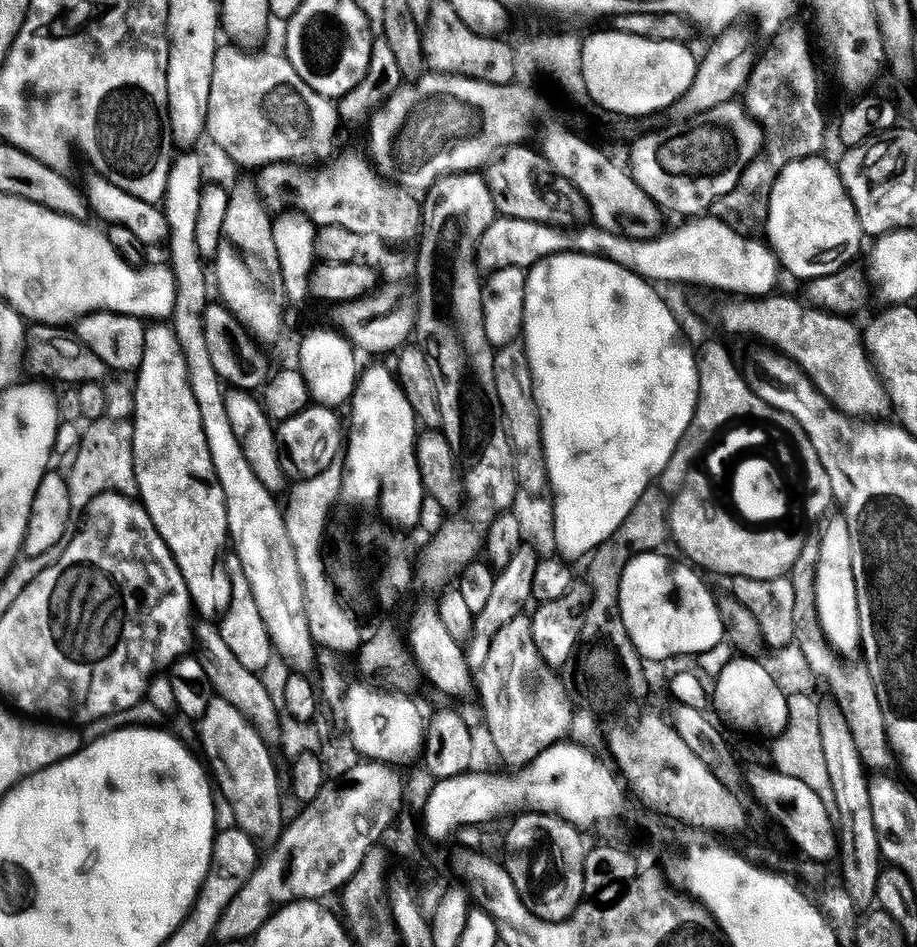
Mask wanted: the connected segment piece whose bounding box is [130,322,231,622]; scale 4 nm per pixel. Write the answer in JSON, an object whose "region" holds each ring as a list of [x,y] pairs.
{"region":[[[156,322],[146,331],[146,350],[136,377],[135,415],[130,423],[134,430],[134,470],[140,491],[139,503],[144,505],[158,534],[166,542],[186,582],[195,611],[200,611],[205,621],[215,621],[231,600],[231,585],[228,580],[216,577],[216,568],[218,572],[222,564],[222,553],[229,539],[228,503],[214,470],[214,458],[210,458],[210,446],[206,442],[206,430],[202,426],[202,410],[198,410],[198,402],[194,398],[194,390],[188,377],[188,361],[184,358],[175,327]]]}

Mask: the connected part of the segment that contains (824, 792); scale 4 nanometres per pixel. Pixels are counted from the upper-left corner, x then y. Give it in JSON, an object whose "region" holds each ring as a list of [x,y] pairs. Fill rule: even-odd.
{"region":[[[810,694],[788,696],[789,718],[787,728],[774,741],[772,752],[773,767],[780,773],[799,780],[813,790],[827,807],[833,807],[833,788],[830,786],[829,770],[826,765],[826,754],[823,753],[820,704]]]}

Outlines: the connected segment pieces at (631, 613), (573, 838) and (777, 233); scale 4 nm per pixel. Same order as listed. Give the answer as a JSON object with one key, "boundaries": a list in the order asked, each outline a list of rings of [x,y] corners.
{"boundaries":[[[[647,552],[634,558],[626,566],[626,574],[622,574],[622,622],[626,622],[630,642],[634,642],[638,654],[648,662],[700,656],[714,651],[724,636],[726,640],[724,614],[703,580],[705,577],[695,567],[679,563],[667,560],[660,552]]],[[[528,810],[525,811],[525,816],[520,816],[516,821],[513,822],[512,826],[506,832],[506,850],[504,855],[504,867],[511,876],[511,880],[515,884],[515,888],[520,894],[521,900],[526,904],[527,908],[532,914],[538,918],[542,918],[543,921],[564,921],[568,920],[569,917],[579,908],[581,902],[583,901],[584,895],[584,864],[585,858],[588,853],[588,846],[585,846],[584,840],[579,833],[580,830],[569,822],[569,820],[564,820],[561,816],[554,816],[551,812],[547,810]]],[[[818,155],[790,162],[790,166],[786,166],[774,182],[770,194],[767,243],[775,252],[781,269],[801,282],[826,278],[826,274],[838,274],[838,270],[849,267],[855,261],[852,259],[860,252],[860,243],[865,243],[866,240],[858,218],[858,210],[854,210],[854,202],[842,182],[839,167],[833,161],[831,164],[824,159],[823,155]]]]}

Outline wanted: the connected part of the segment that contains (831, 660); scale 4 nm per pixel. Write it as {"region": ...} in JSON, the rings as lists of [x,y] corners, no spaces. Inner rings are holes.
{"region":[[[815,534],[815,536],[806,536],[802,554],[799,555],[799,558],[796,561],[795,566],[792,567],[792,571],[790,573],[790,579],[794,586],[794,643],[796,643],[800,650],[802,650],[815,679],[818,679],[819,681],[826,680],[829,688],[836,694],[837,700],[835,699],[835,701],[837,707],[841,709],[847,722],[852,722],[852,725],[849,726],[849,728],[852,738],[854,738],[854,740],[858,740],[858,743],[855,744],[856,748],[858,750],[862,750],[859,754],[861,759],[894,758],[894,753],[888,740],[888,731],[885,728],[885,718],[882,715],[881,703],[878,702],[877,691],[874,690],[873,679],[870,678],[868,670],[866,668],[860,668],[860,670],[856,670],[849,675],[844,674],[840,666],[842,664],[837,660],[837,657],[830,649],[828,643],[826,643],[825,636],[821,630],[815,598],[815,575],[817,573],[817,564],[819,562],[821,542],[821,535]]]}

